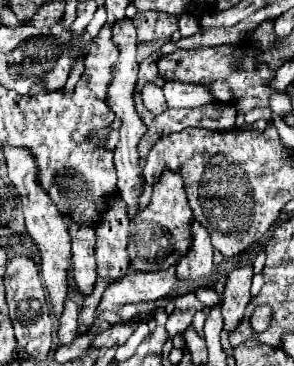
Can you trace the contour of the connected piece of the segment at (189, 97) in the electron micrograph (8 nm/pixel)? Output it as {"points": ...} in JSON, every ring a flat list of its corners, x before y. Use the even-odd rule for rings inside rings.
{"points":[[168,81,164,85,164,95,168,107,206,107,216,103,216,97,210,93,206,85,194,85,194,83]]}

